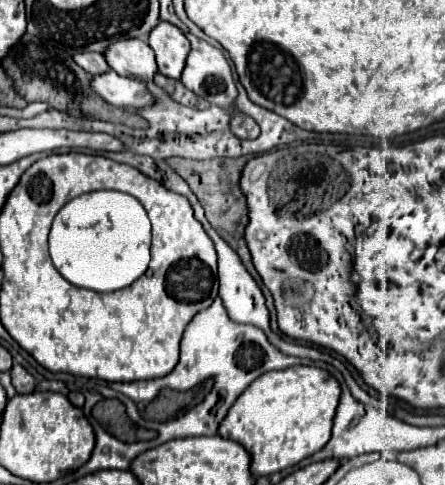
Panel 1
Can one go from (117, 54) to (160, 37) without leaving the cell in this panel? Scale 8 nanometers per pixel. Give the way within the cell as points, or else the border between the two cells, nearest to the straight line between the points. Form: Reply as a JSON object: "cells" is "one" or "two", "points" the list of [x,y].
{"cells":"two","points":[[147,40],[149,46],[151,46],[153,52],[155,53],[156,63],[158,66],[158,73]]}

